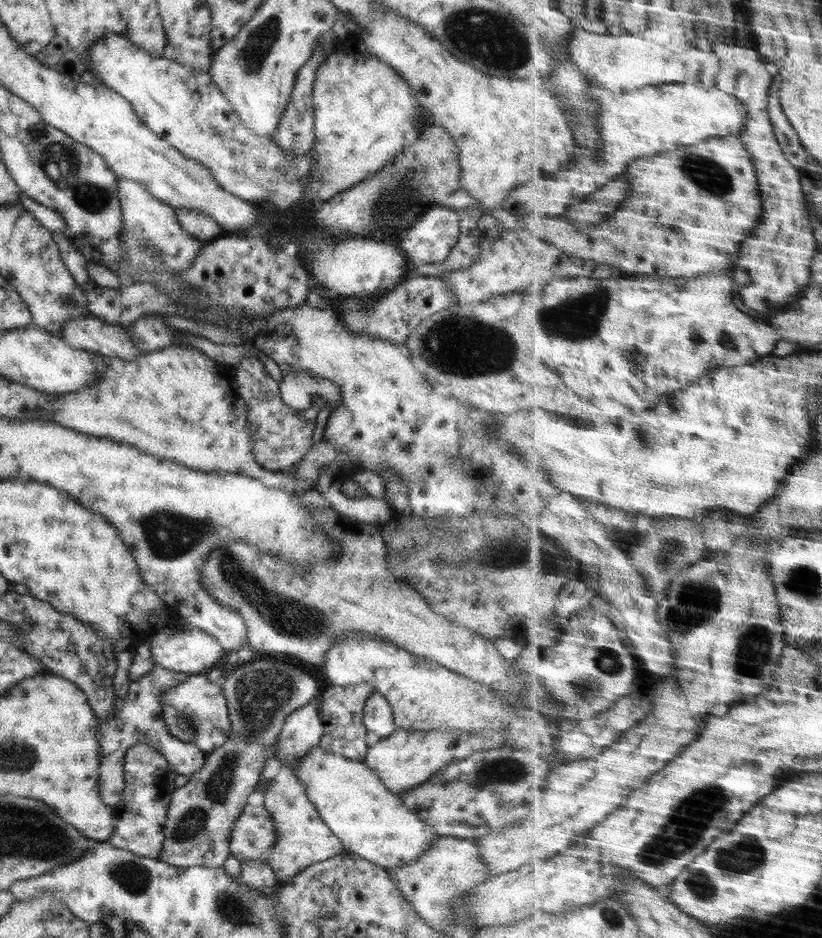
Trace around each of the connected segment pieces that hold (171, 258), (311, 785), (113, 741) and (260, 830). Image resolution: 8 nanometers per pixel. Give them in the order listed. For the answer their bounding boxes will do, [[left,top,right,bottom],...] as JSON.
[[116,178,204,285],[294,745,438,870],[97,666,206,809],[229,804,277,865]]

